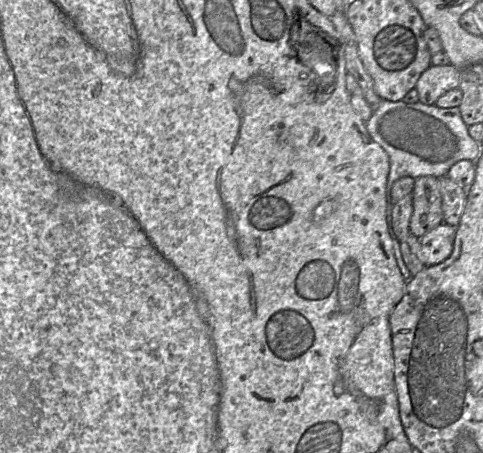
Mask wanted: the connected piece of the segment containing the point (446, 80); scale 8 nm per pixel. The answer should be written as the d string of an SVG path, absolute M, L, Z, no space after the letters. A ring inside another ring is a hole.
M431 64L419 77L415 88L419 102L434 104L447 91L459 87L461 70L451 64Z

